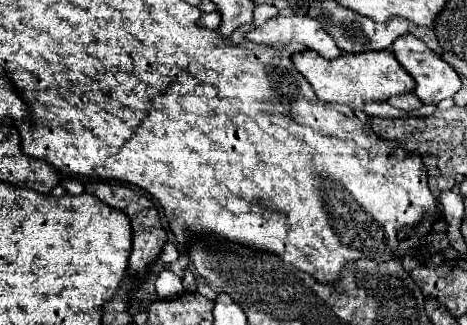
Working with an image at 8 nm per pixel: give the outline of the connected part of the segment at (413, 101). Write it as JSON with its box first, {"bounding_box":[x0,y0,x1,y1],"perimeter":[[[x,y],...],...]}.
{"bounding_box":[385,93,423,111],"perimeter":[[[405,93],[405,95],[393,95],[389,99],[385,99],[385,103],[389,103],[391,107],[397,107],[397,109],[403,109],[403,111],[413,111],[413,109],[419,109],[423,103],[417,99],[417,95],[413,93]]]}

